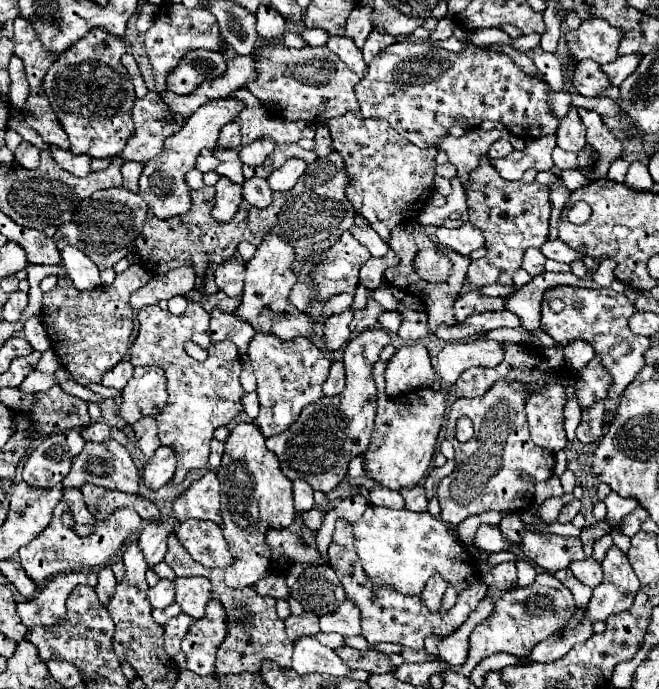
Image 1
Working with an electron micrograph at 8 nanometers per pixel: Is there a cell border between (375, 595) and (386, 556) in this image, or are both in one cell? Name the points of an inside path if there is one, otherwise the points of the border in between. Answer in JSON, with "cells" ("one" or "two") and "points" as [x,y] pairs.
{"cells":"two","points":[[352,524],[354,548],[364,567],[366,576],[374,584],[387,586],[400,594],[419,596]]}

